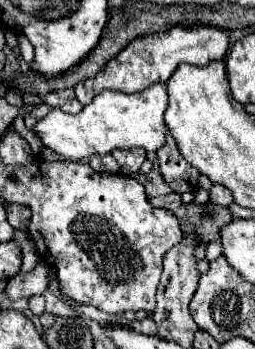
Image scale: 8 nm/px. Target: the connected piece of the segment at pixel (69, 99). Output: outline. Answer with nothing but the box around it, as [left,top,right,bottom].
[43,88,83,114]

